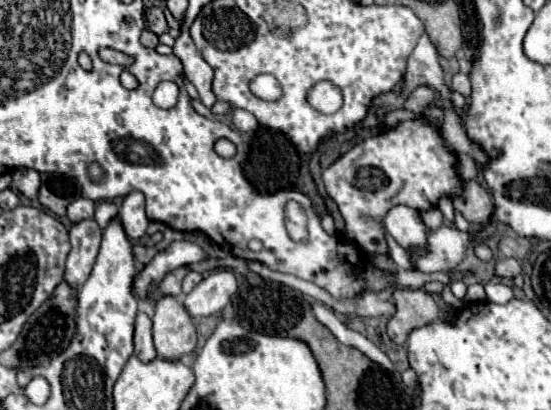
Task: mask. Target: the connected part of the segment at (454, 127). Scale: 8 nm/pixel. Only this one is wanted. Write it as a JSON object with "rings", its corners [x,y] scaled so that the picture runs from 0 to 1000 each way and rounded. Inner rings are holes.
{"rings":[[[811,271],[811,276],[808,276],[808,305],[804,305],[804,315],[800,315],[800,329],[808,334],[808,344],[811,344],[815,354],[826,359],[826,368],[848,373],[848,378],[855,378],[869,402],[877,402],[877,398],[884,393],[884,378],[869,363],[866,349],[858,349],[858,344],[848,334],[844,310],[840,310],[840,300],[833,300],[833,295],[837,295],[837,290],[833,290],[829,276]]]}

